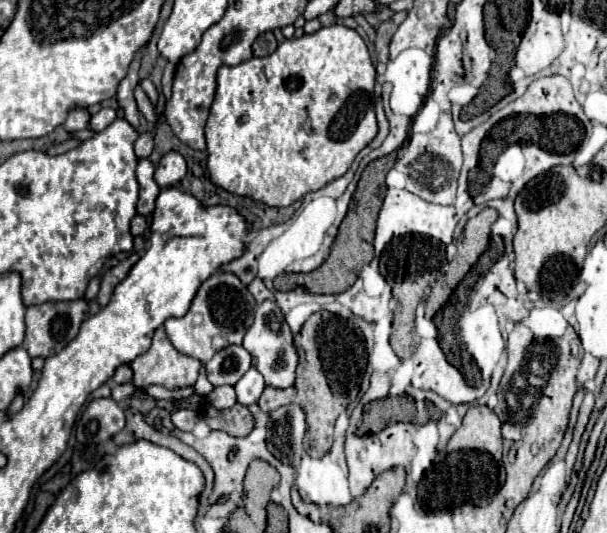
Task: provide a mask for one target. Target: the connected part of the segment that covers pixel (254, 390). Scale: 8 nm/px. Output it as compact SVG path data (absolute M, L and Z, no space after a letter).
M251 367L235 385L237 391L237 401L243 405L251 405L257 403L261 391L265 389L263 383L263 375L259 375L259 371L255 371L255 367Z

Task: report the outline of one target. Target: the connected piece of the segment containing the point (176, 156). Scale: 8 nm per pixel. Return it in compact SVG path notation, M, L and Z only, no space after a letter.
M169 151L167 155L161 157L161 161L155 169L155 181L159 187L177 185L183 179L185 171L187 171L187 163L185 163L183 155L177 151Z

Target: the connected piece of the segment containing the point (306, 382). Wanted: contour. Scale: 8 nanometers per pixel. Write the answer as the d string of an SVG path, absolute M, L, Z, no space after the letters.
M315 311L301 327L297 335L293 335L295 347L303 353L303 363L297 367L297 381L295 381L295 395L293 401L305 409L307 415L307 441L305 451L311 457L323 457L333 443L333 425L339 413L357 397L361 377L367 365L367 351L365 341L353 329L353 325L327 311Z

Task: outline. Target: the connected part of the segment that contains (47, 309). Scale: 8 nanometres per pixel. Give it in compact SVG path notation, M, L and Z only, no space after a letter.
M83 299L75 301L45 301L39 305L27 307L25 323L27 323L27 335L23 341L23 349L31 357L49 357L59 353L71 339L75 339L81 321L87 315L87 303Z

